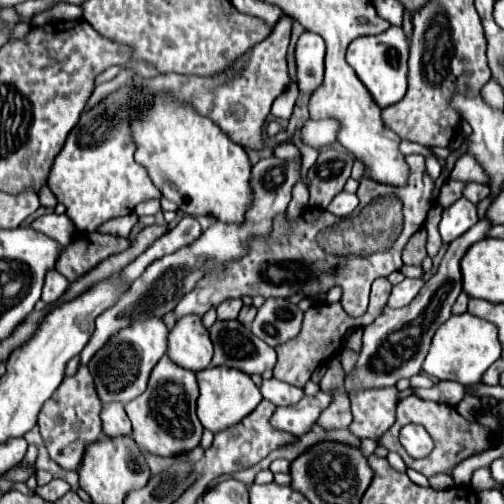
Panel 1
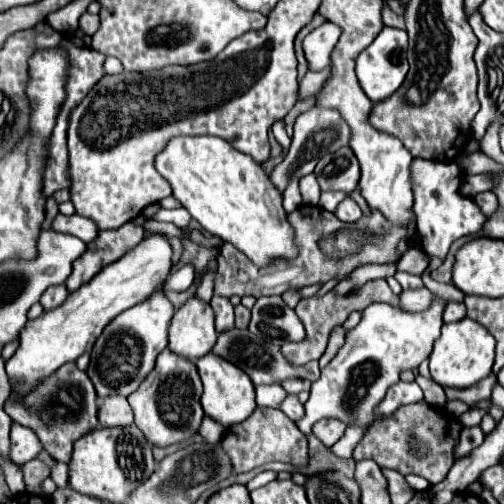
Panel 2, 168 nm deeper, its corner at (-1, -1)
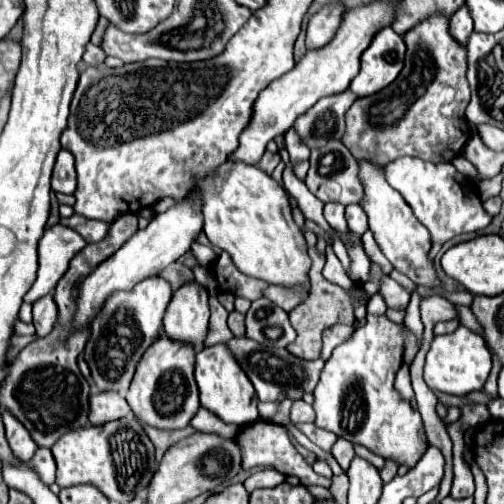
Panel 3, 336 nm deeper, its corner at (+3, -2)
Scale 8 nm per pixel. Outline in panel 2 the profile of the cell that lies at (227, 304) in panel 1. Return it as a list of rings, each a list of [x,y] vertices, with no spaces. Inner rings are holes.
[[[213,297],[211,299],[211,307],[215,311],[215,327],[217,331],[225,331],[225,329],[231,329],[233,327],[233,321],[235,321],[235,315],[233,315],[233,305],[229,299],[225,297]]]

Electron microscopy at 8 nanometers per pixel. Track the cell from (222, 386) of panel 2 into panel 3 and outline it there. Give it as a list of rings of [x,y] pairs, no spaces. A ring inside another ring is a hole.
[[[215,344],[209,348],[203,348],[197,354],[197,364],[195,364],[195,380],[199,384],[201,392],[201,406],[219,416],[227,424],[251,424],[257,420],[257,396],[251,380],[243,374],[239,362],[233,358],[231,350],[227,344]]]

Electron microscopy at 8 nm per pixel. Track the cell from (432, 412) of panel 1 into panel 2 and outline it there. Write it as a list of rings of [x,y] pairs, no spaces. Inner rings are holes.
[[[423,399],[419,403],[399,407],[389,419],[377,421],[369,429],[369,433],[361,439],[357,449],[353,451],[353,459],[355,461],[373,459],[379,467],[395,469],[401,475],[415,473],[415,475],[425,477],[431,485],[437,485],[447,477],[447,473],[455,461],[455,449],[459,443],[459,429],[461,429],[459,419],[451,417],[445,409],[427,405],[427,401]],[[411,437],[413,437],[413,441],[425,441],[429,445],[429,455],[425,459],[415,459],[409,453]]]

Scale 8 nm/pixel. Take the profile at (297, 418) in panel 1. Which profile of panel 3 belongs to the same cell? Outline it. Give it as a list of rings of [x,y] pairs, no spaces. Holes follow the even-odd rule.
[[[367,316],[367,324],[355,328],[353,336],[349,340],[345,340],[341,346],[337,346],[331,354],[331,358],[327,360],[323,372],[321,372],[321,380],[315,388],[315,414],[317,420],[315,424],[319,428],[325,428],[333,434],[337,434],[339,438],[347,438],[353,444],[365,446],[367,450],[371,450],[373,454],[385,458],[385,460],[393,460],[399,466],[407,466],[413,468],[419,458],[425,454],[429,442],[423,434],[423,422],[421,422],[421,414],[417,410],[411,408],[411,404],[395,390],[395,374],[403,362],[403,336],[401,336],[403,324],[395,324],[391,322],[387,316]]]

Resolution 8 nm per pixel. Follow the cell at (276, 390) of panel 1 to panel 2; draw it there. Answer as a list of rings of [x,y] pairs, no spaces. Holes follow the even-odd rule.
[[[287,395],[283,401],[281,401],[281,407],[279,407],[287,417],[291,417],[293,421],[301,419],[303,417],[303,405],[301,401],[297,399],[297,395]]]

